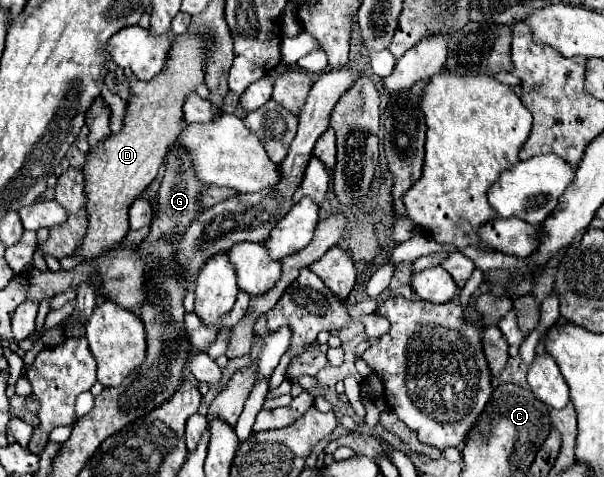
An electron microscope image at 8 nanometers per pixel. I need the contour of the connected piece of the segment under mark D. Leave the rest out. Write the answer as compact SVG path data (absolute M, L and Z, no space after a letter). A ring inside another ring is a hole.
M185 32L175 38L169 50L167 66L153 80L143 82L125 74L129 82L129 102L123 118L123 128L117 134L109 134L109 140L99 142L87 152L85 192L87 192L87 218L89 228L77 254L89 258L101 256L105 250L121 244L129 232L127 210L133 200L153 182L159 166L167 154L167 148L177 140L183 122L181 106L189 92L203 82L203 42L201 38Z

